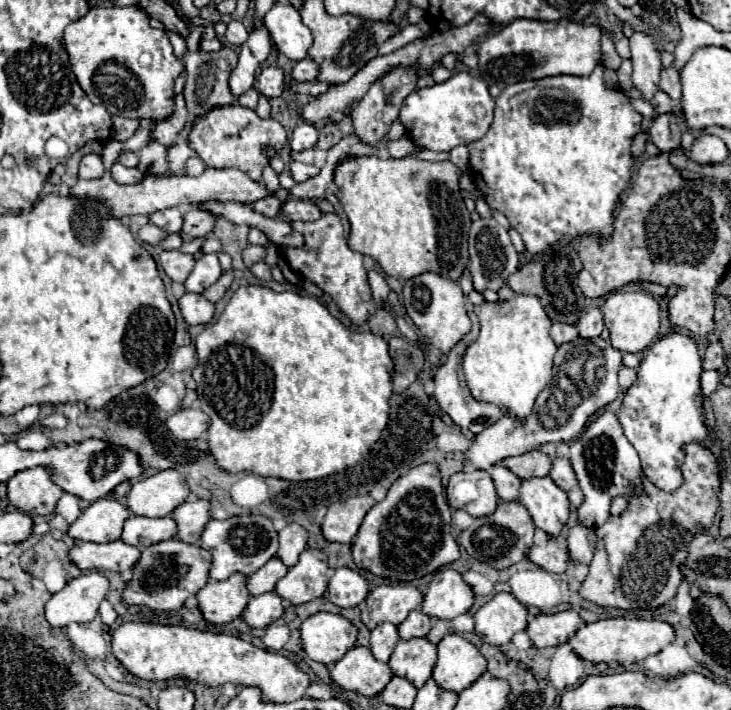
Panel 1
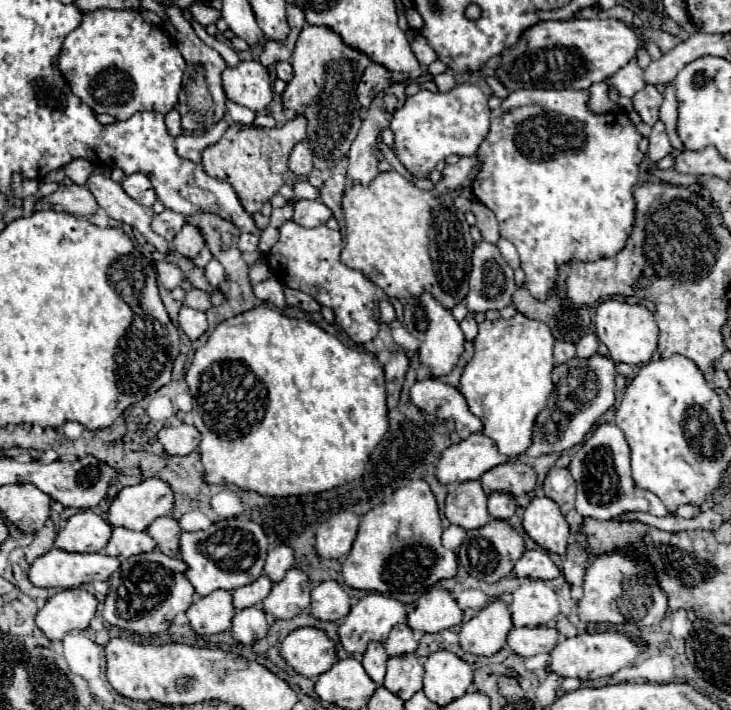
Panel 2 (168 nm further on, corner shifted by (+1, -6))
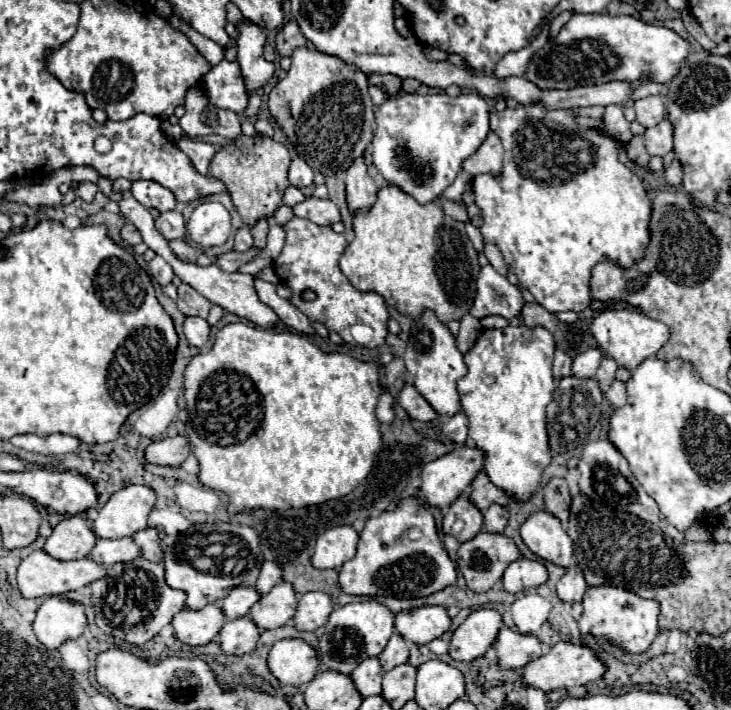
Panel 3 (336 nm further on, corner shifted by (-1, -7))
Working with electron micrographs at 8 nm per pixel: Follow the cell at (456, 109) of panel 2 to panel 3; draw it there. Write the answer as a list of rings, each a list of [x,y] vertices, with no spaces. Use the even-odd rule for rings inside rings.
[[[444,93],[388,97],[386,103],[376,109],[376,125],[372,141],[374,165],[388,183],[398,185],[418,203],[438,199],[462,169],[460,163],[482,145],[490,131],[488,105],[484,97],[476,93],[462,93],[454,99]]]

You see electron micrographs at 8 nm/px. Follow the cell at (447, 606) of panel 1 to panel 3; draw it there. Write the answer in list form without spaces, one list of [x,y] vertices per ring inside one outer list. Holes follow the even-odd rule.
[[[426,605],[410,611],[402,611],[396,615],[394,627],[396,631],[418,645],[430,643],[432,639],[444,635],[452,625],[452,617],[448,615],[446,607],[440,605]]]

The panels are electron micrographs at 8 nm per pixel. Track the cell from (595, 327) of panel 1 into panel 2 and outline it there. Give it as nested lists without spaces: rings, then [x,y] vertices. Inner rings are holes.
[[[586,334],[584,338],[580,338],[580,342],[576,344],[576,356],[582,360],[588,360],[590,356],[594,356],[598,352],[598,338],[596,334]]]

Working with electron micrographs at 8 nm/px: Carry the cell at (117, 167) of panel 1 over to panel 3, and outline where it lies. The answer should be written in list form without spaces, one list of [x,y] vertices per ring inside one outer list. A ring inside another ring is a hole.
[[[134,181],[132,183],[132,195],[138,203],[142,203],[146,209],[158,209],[160,213],[170,211],[176,207],[176,199],[172,191],[162,187],[156,181]]]

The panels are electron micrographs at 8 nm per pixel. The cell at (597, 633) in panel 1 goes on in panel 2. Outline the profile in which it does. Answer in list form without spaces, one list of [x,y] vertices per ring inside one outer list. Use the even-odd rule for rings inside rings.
[[[604,632],[604,634],[580,634],[574,638],[566,638],[554,646],[550,652],[548,672],[562,678],[578,678],[578,680],[594,680],[602,676],[612,676],[620,668],[626,668],[634,662],[634,658],[642,652],[642,644],[632,642],[624,634]]]

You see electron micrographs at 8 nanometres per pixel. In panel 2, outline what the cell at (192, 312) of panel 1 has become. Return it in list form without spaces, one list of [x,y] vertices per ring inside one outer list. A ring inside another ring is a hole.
[[[182,306],[180,316],[178,316],[178,324],[180,324],[180,328],[184,330],[184,334],[186,334],[190,340],[200,338],[200,336],[206,332],[206,328],[208,328],[206,314],[200,312],[200,310],[188,308],[188,306]]]

